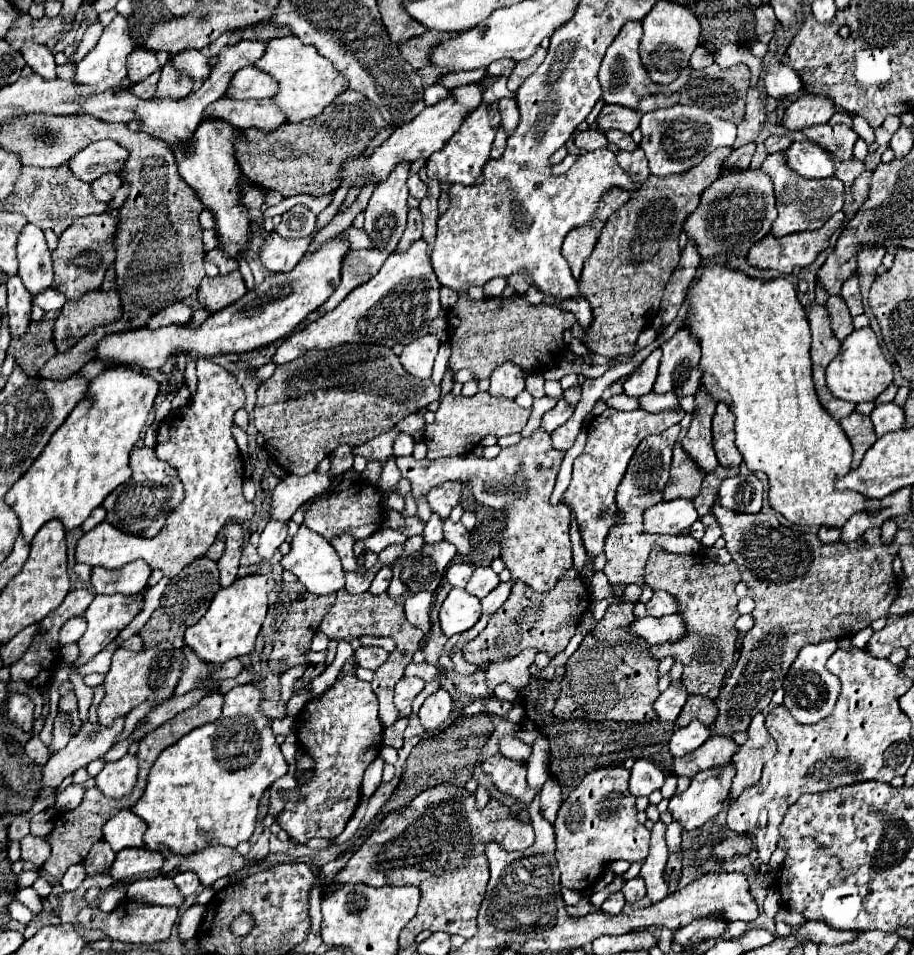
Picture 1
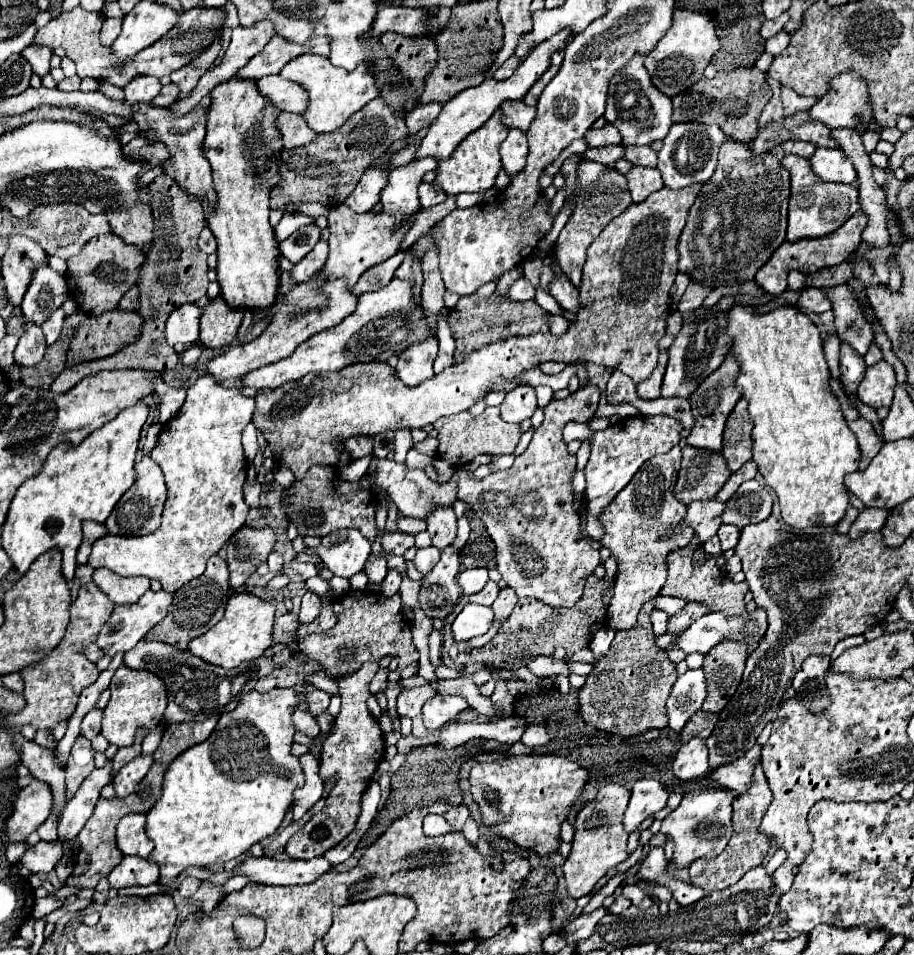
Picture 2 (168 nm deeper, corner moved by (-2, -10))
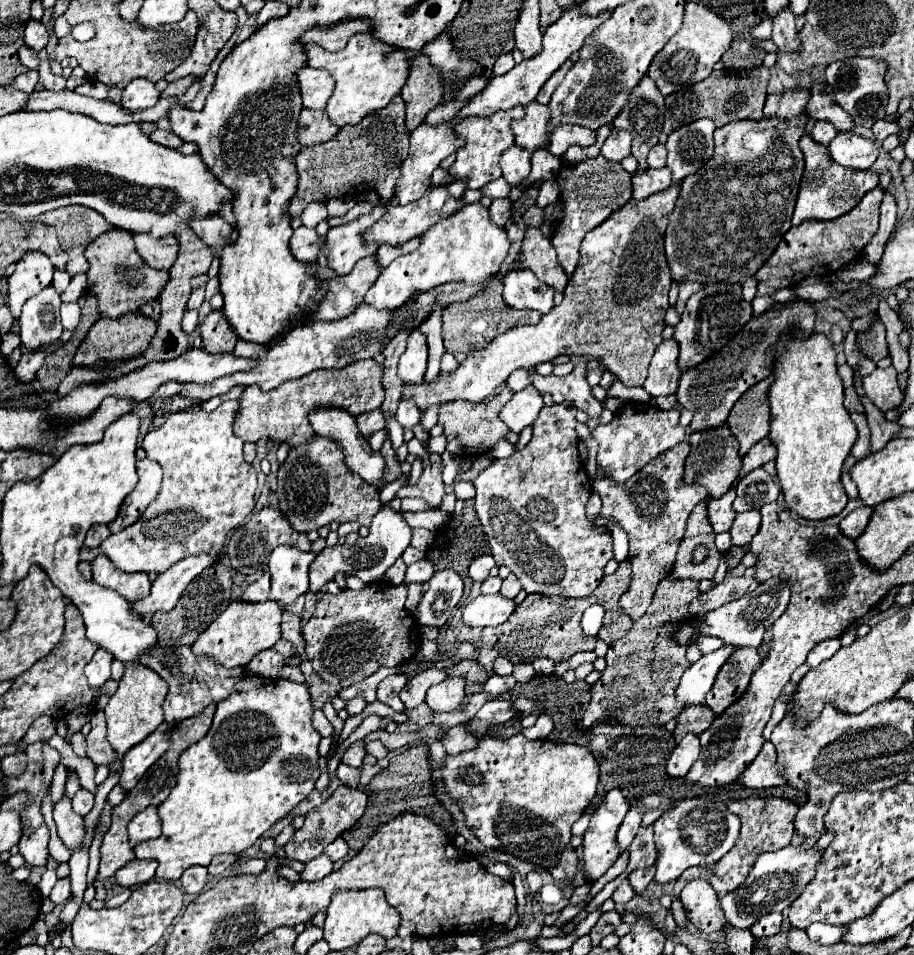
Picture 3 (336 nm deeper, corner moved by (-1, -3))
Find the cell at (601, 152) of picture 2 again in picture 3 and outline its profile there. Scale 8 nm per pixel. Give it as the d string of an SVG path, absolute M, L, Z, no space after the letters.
M612 128L610 136L602 144L602 156L606 156L612 162L620 162L622 158L630 156L630 142L632 142L630 132Z

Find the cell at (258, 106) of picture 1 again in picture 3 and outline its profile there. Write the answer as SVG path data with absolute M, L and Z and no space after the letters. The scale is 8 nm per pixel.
M302 110L298 120L298 140L302 146L314 146L332 140L338 134L338 126L326 116L326 110Z

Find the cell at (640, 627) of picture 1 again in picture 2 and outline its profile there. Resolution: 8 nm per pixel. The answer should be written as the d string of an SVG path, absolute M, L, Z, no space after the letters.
M763 609L743 611L737 617L723 617L719 613L707 613L681 631L673 647L685 653L707 653L715 643L723 639L743 641L747 645L757 643L767 629L767 613Z

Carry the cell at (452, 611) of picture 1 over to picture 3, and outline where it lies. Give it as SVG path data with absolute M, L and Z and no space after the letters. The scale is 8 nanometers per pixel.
M502 594L494 596L478 596L468 606L464 606L464 624L468 626L498 626L510 618L516 610L516 602L504 598Z

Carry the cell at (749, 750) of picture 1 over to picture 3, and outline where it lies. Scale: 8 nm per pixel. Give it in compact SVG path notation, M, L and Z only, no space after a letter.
M746 798L746 800L734 800L728 804L728 810L732 814L738 814L742 828L740 828L740 836L734 844L734 848L730 848L730 852L718 862L714 864L714 868L690 868L686 870L676 882L674 882L674 896L680 896L680 890L686 886L686 882L694 880L694 878L702 878L708 884L714 886L714 890L718 892L718 896L726 896L728 892L736 890L740 884L744 884L744 880L748 878L750 868L756 862L756 856L762 852L776 852L784 846L788 846L792 842L792 834L794 834L794 816L798 812L798 804L782 800L782 798Z

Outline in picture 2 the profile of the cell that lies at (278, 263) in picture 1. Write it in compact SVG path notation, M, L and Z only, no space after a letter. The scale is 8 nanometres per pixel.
M319 241L317 247L309 255L305 255L299 263L293 265L293 269L289 271L291 279L297 281L297 283L301 283L301 281L307 281L307 279L315 277L319 273L319 269L323 267L325 257L327 257L327 243Z

